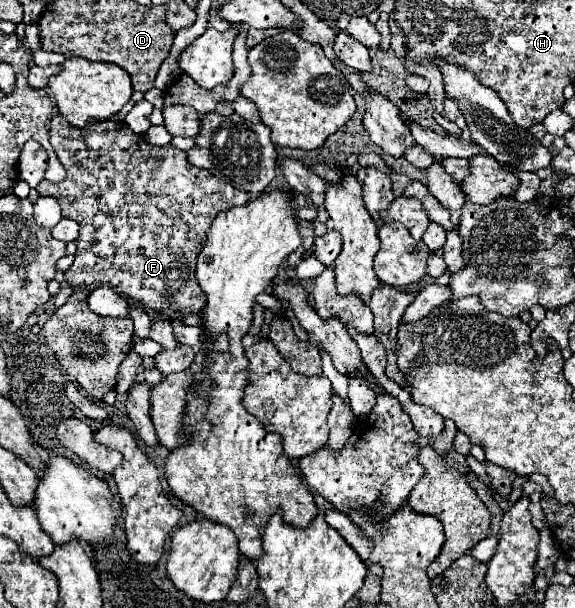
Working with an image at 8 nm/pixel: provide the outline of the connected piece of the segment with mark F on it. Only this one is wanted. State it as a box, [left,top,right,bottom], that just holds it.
[36,114,250,320]

